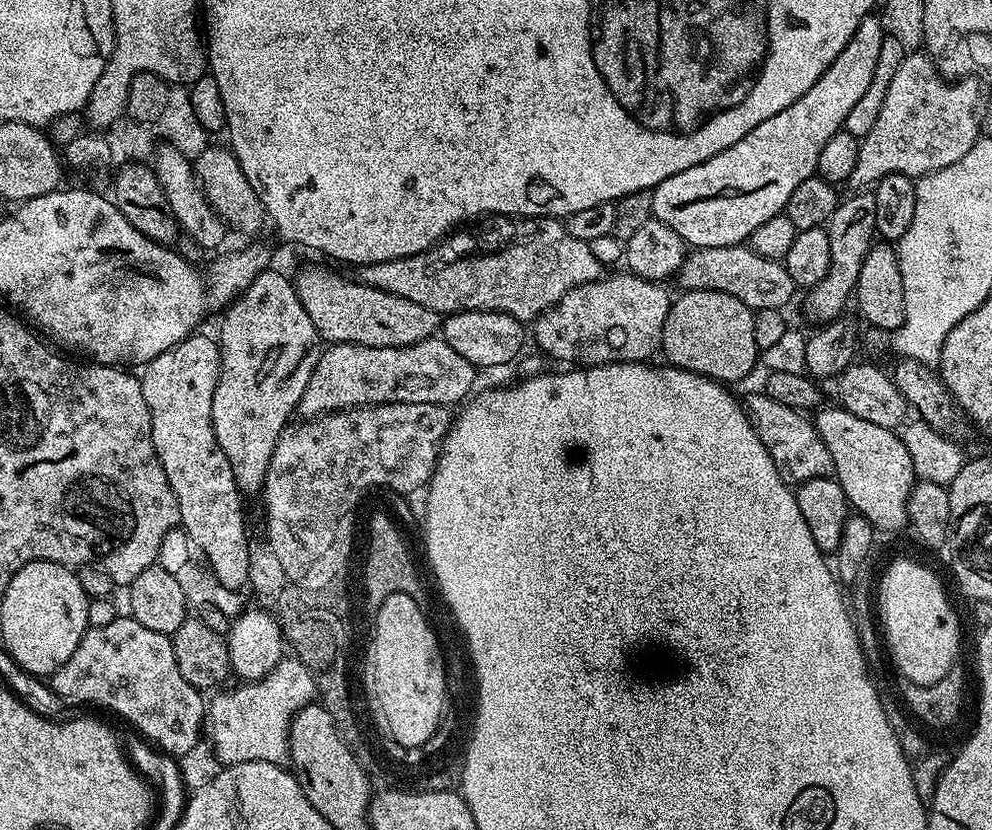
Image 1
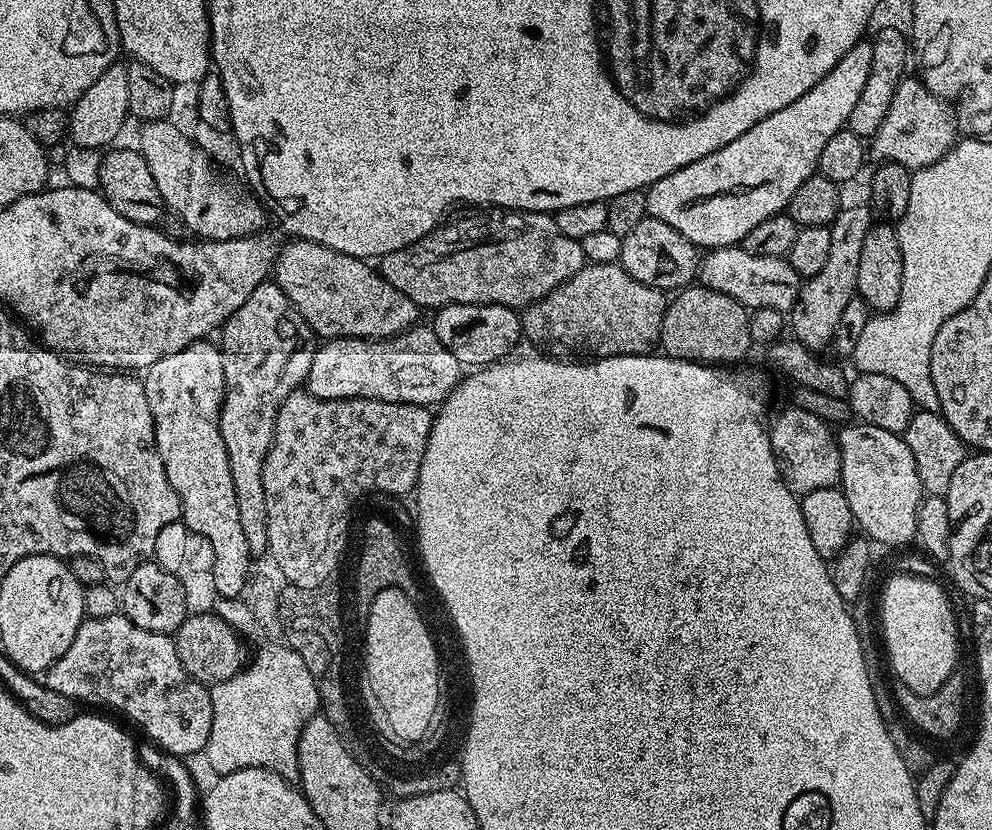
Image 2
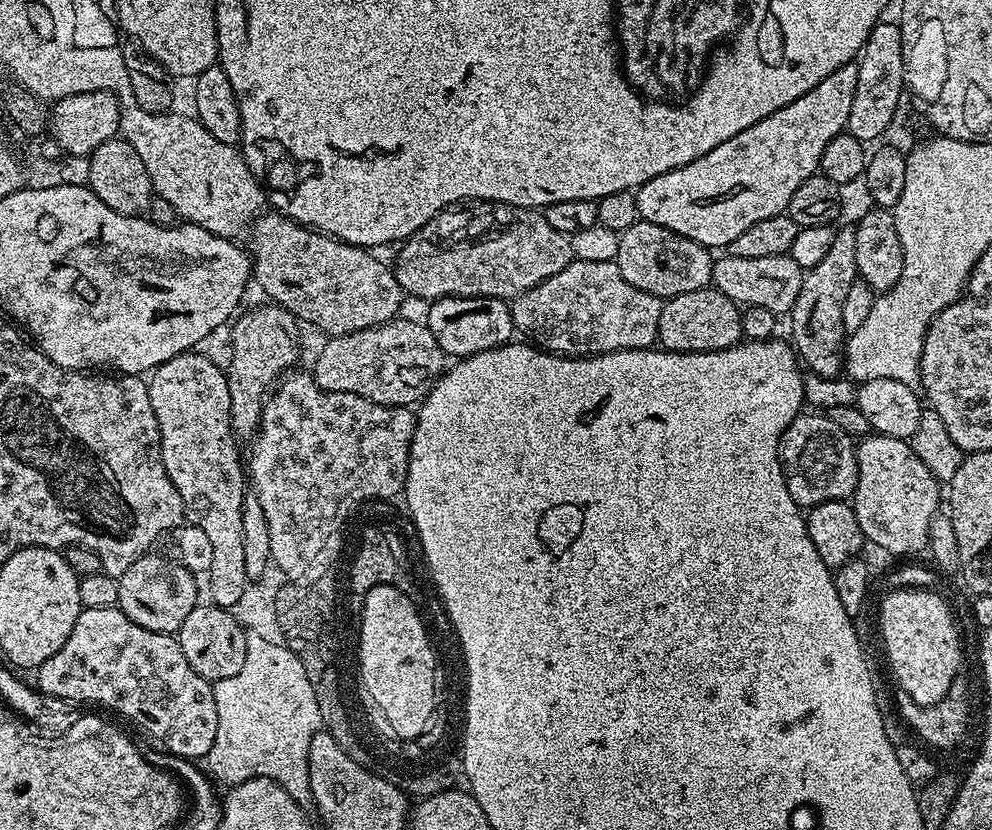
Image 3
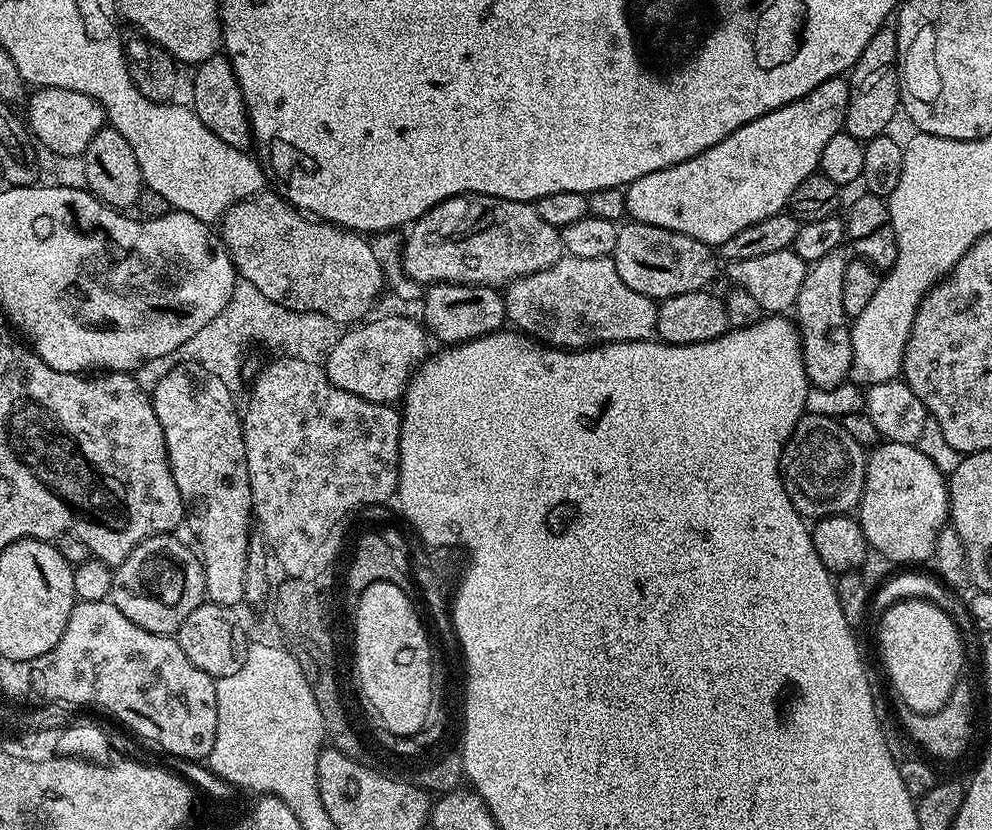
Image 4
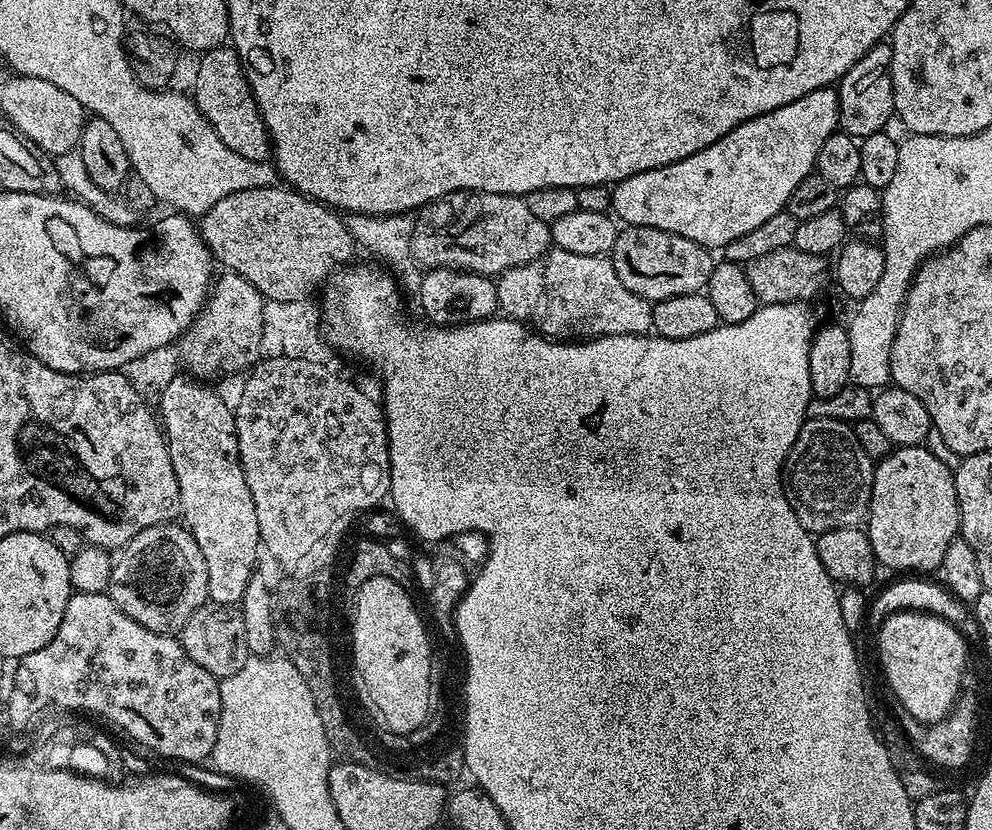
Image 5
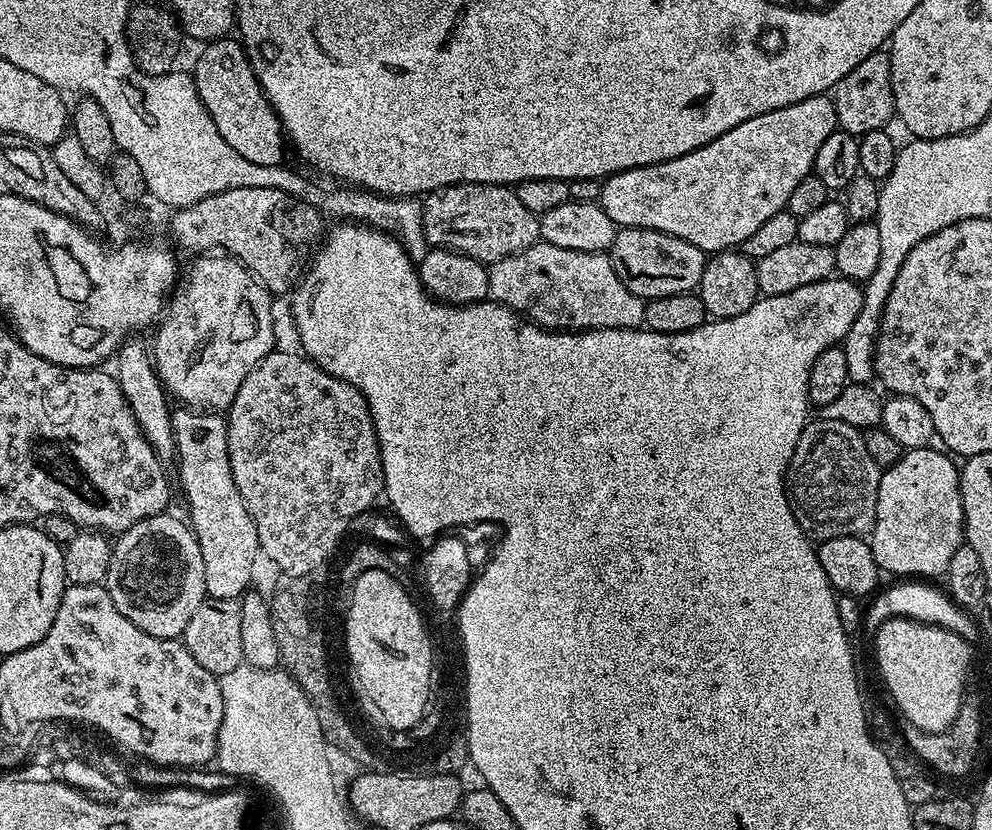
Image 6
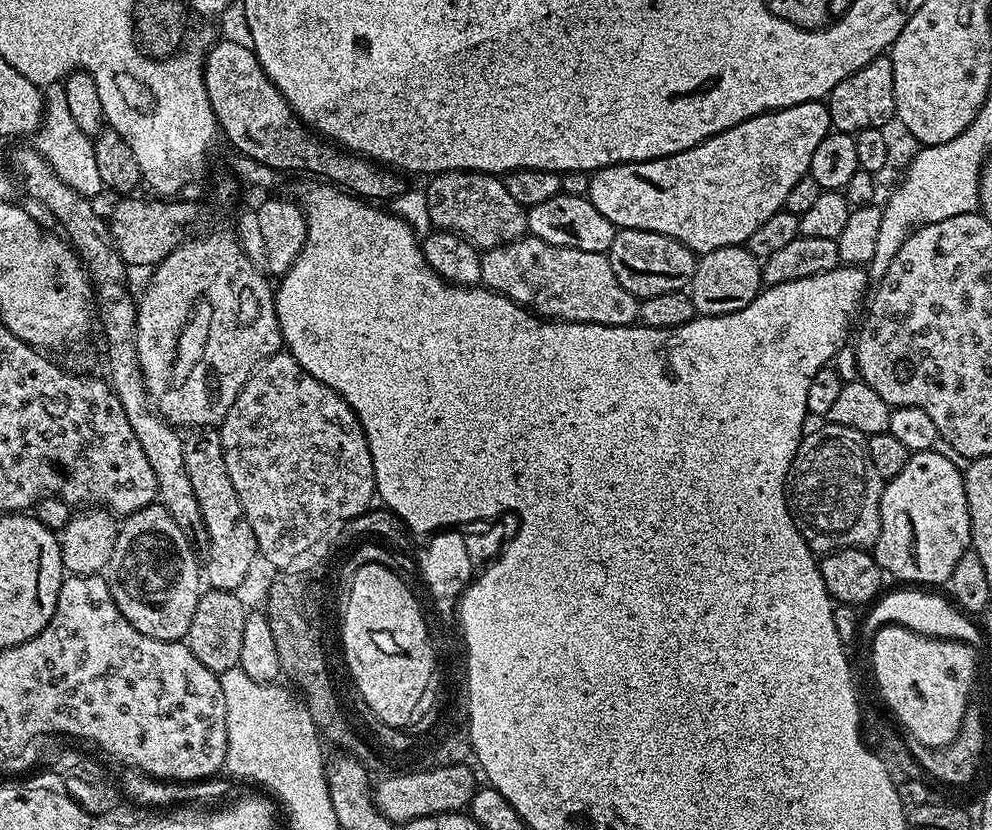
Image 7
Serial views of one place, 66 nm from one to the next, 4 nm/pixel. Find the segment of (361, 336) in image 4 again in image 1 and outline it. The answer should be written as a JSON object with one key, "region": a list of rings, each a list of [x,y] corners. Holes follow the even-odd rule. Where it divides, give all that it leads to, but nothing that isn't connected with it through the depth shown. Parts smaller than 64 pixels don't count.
{"region":[[[442,338],[397,348],[330,344],[321,351],[314,374],[310,374],[310,382],[306,382],[298,412],[301,417],[315,418],[327,412],[365,408],[367,404],[426,402],[459,405],[473,391],[471,388],[476,384],[476,376],[478,370],[475,366],[466,362],[466,358],[462,358],[462,354],[456,353],[454,346]]]}

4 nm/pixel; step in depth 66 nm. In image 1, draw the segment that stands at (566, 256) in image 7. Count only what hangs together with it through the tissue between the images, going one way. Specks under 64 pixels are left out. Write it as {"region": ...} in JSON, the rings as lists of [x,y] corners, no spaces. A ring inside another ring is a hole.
{"region":[[[627,270],[611,276],[605,274],[599,280],[586,282],[570,290],[550,310],[543,312],[531,325],[530,336],[548,356],[565,360],[568,366],[591,366],[594,364],[635,364],[647,361],[648,356],[657,355],[662,338],[662,326],[666,326],[666,314],[673,297],[663,283],[643,280]]]}

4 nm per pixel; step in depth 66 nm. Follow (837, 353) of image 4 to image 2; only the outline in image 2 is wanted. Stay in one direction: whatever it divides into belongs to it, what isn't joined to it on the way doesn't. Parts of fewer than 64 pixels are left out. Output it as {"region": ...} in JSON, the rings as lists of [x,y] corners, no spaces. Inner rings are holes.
{"region":[[[841,207],[830,225],[830,251],[822,270],[807,277],[800,285],[800,293],[790,313],[790,332],[795,340],[802,342],[802,346],[806,346],[812,352],[823,353],[823,348],[827,349],[831,345],[834,330],[838,330],[838,321],[842,319],[842,310],[846,310],[846,302],[850,302],[856,296],[862,241],[873,223],[874,213],[871,207]]]}

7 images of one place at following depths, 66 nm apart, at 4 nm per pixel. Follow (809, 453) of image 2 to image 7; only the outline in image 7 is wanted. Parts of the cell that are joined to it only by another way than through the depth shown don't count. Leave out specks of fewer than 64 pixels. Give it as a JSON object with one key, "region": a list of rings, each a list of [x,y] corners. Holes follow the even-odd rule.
{"region":[[[824,422],[821,428],[807,433],[794,454],[794,462],[788,471],[786,491],[788,509],[813,554],[837,552],[843,548],[871,549],[880,533],[880,503],[886,481],[874,470],[870,462],[870,450],[864,433],[850,426],[838,426]]]}

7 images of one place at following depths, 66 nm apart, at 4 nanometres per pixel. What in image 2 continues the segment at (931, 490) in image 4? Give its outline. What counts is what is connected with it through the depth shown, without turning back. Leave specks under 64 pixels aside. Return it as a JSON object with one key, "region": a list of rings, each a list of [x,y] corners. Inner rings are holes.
{"region":[[[853,422],[839,429],[840,453],[842,454],[842,470],[840,471],[839,487],[846,494],[846,502],[850,502],[852,519],[855,527],[860,528],[869,541],[877,545],[889,544],[896,548],[899,544],[913,543],[916,540],[916,523],[918,522],[918,506],[926,493],[919,480],[918,467],[910,454],[910,447],[904,441],[903,435],[882,430],[882,426],[870,426]]]}

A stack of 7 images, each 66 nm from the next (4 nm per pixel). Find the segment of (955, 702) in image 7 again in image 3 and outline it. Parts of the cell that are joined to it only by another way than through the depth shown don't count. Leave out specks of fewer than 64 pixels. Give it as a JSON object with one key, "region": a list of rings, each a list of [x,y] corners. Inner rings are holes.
{"region":[[[897,588],[889,591],[889,596],[885,598],[880,604],[880,620],[878,616],[878,636],[884,639],[884,652],[888,655],[888,664],[892,667],[892,672],[896,675],[896,680],[900,683],[899,691],[905,696],[914,698],[914,702],[919,704],[933,704],[943,698],[950,690],[950,686],[954,682],[956,676],[961,675],[960,659],[963,658],[964,652],[960,649],[960,642],[962,643],[961,631],[958,627],[957,617],[954,615],[953,609],[948,609],[948,604],[939,596],[936,590],[929,590],[926,588]]]}

